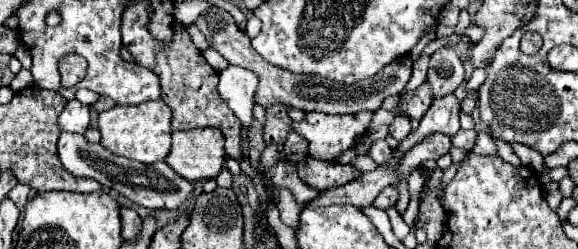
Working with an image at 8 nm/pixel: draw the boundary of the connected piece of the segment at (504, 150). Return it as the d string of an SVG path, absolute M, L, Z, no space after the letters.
M496 141L496 145L498 145L498 155L500 155L506 163L516 165L516 167L520 167L520 165L522 165L522 163L520 163L520 159L516 157L516 153L510 149L510 145L508 145L508 143L504 143L504 141Z

